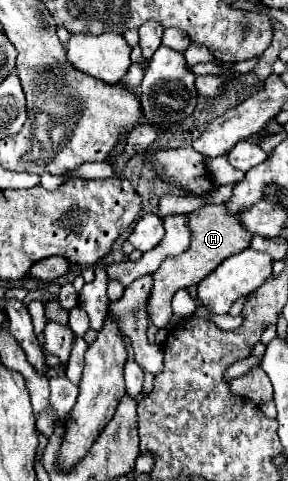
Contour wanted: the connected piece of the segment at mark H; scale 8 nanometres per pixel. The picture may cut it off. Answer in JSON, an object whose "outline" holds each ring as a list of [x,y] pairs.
{"outline":[[[204,205],[196,211],[192,211],[188,215],[188,225],[192,227],[192,243],[190,247],[178,255],[178,257],[168,257],[164,259],[164,263],[160,265],[158,271],[154,271],[154,285],[148,297],[148,319],[152,321],[152,325],[156,325],[158,329],[166,329],[166,325],[172,321],[172,297],[178,289],[186,289],[190,285],[200,283],[210,271],[216,269],[216,265],[220,261],[224,261],[226,257],[244,251],[250,245],[252,233],[248,233],[238,215],[230,215],[226,211],[224,205]]]}

